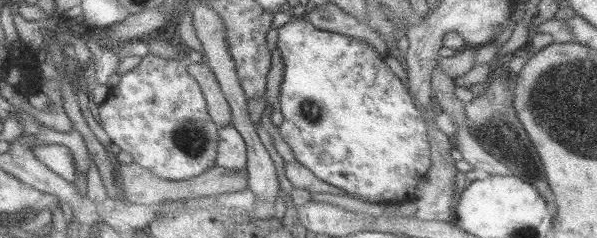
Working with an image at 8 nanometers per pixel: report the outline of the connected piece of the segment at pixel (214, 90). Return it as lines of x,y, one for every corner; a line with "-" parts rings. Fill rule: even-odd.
202,60
198,63
188,62
188,72
195,78
201,86
203,95
208,103
209,113
212,120
220,127
228,126
232,123
232,109
227,98
217,81
216,75

